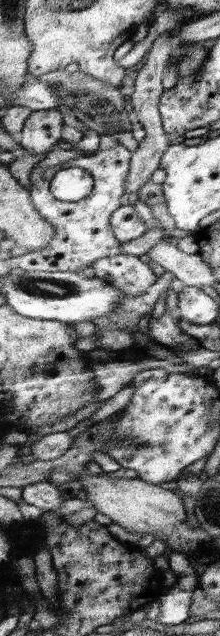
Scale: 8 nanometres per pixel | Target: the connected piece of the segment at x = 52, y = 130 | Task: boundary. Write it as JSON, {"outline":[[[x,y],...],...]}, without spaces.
{"outline":[[[55,109],[31,112],[25,120],[19,147],[33,154],[49,154],[62,136],[62,114]]]}

